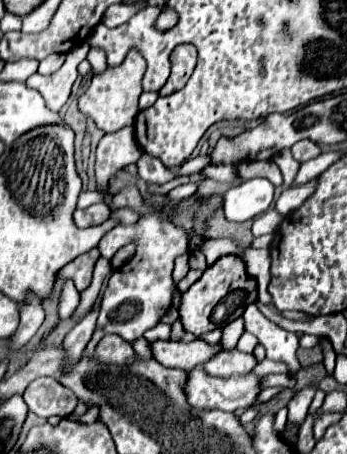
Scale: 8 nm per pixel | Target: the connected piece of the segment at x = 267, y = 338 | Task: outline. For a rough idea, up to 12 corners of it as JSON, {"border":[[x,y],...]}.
{"border":[[255,304],[243,312],[245,330],[259,338],[269,360],[297,372],[297,334],[269,322]]}

